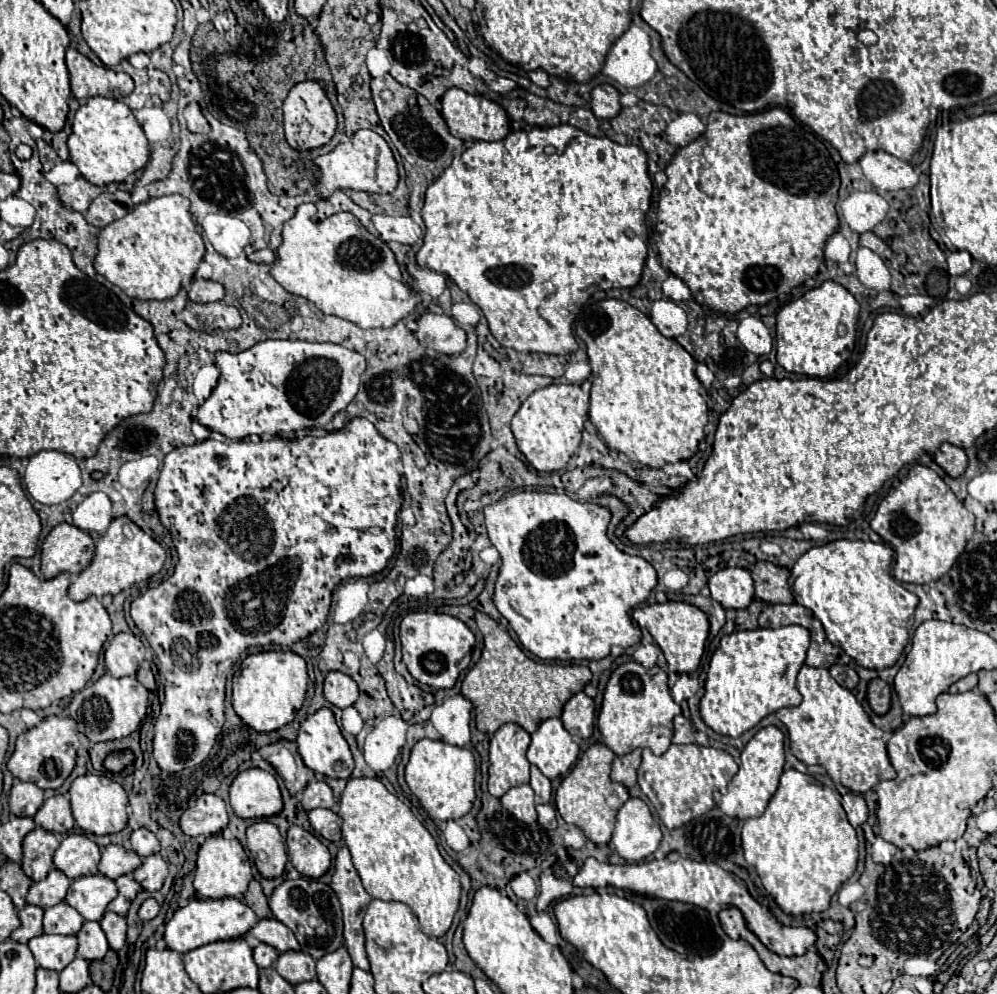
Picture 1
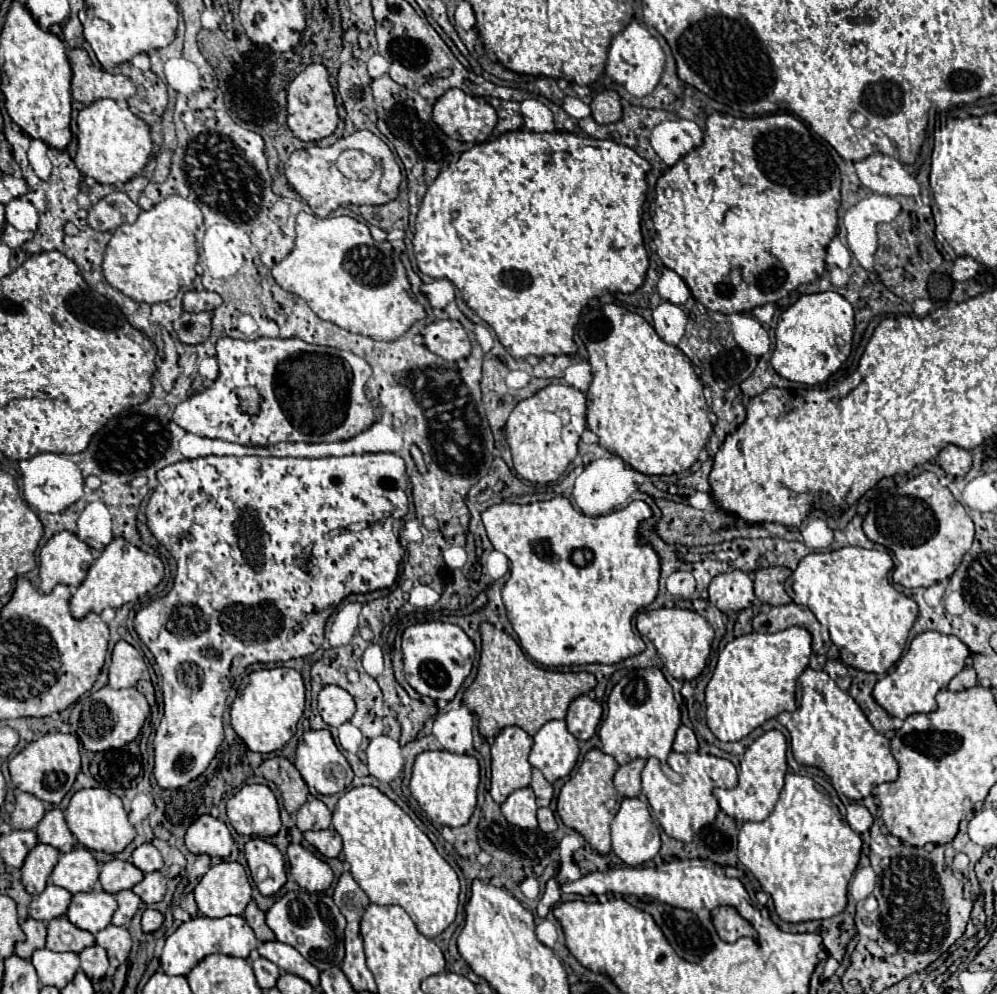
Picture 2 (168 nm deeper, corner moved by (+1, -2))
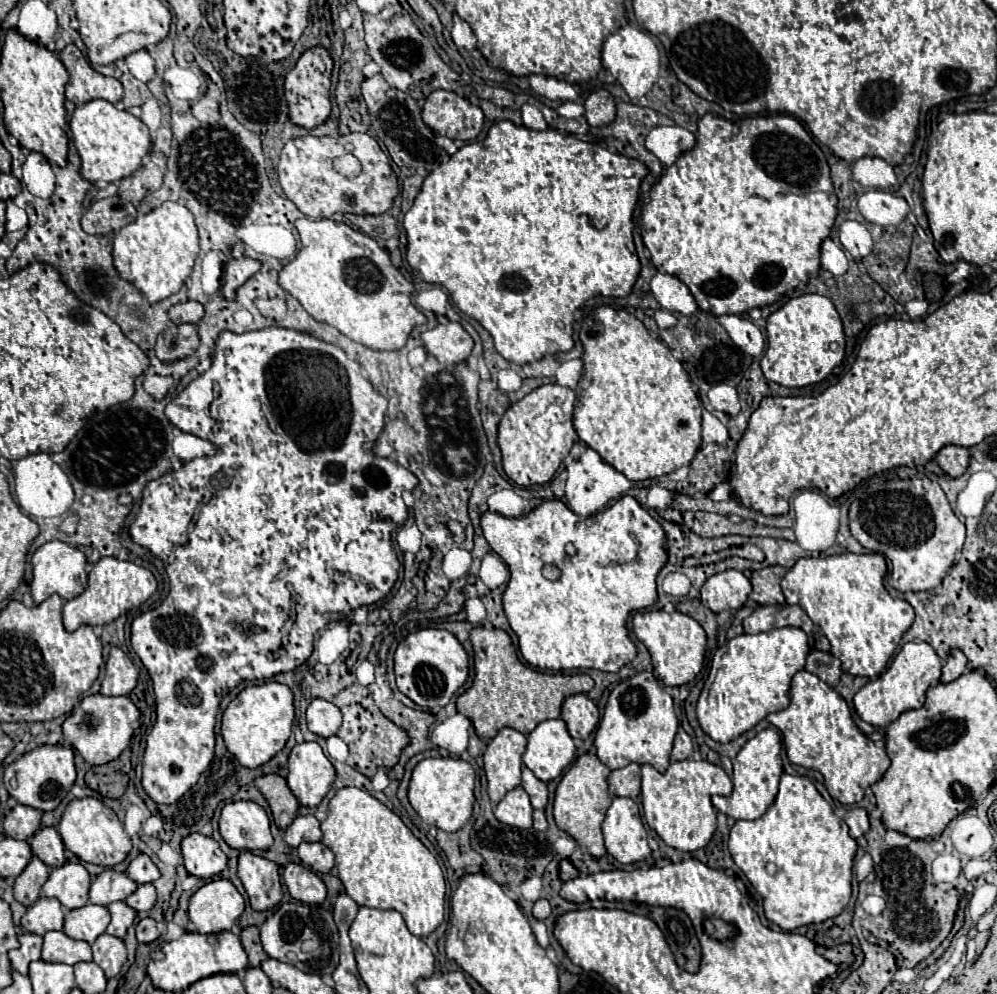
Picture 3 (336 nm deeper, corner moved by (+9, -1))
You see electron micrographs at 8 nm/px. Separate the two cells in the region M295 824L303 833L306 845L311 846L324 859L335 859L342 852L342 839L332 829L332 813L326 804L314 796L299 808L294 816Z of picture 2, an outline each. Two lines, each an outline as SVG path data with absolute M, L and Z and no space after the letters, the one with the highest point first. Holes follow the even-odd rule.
M309 796L293 818L303 834L310 830L327 830L332 826L332 813L323 801L314 796Z
M335 829L310 830L304 833L306 845L311 846L324 859L335 859L342 852L342 839Z

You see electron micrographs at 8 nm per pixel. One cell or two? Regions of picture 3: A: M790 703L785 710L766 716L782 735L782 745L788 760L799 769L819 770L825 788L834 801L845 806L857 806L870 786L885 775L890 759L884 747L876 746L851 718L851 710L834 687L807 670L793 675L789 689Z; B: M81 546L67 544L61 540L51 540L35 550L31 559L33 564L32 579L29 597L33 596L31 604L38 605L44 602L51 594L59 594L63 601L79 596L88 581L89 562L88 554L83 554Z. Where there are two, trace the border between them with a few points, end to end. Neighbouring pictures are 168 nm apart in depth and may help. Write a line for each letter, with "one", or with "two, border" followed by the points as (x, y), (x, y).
A: one
B: one

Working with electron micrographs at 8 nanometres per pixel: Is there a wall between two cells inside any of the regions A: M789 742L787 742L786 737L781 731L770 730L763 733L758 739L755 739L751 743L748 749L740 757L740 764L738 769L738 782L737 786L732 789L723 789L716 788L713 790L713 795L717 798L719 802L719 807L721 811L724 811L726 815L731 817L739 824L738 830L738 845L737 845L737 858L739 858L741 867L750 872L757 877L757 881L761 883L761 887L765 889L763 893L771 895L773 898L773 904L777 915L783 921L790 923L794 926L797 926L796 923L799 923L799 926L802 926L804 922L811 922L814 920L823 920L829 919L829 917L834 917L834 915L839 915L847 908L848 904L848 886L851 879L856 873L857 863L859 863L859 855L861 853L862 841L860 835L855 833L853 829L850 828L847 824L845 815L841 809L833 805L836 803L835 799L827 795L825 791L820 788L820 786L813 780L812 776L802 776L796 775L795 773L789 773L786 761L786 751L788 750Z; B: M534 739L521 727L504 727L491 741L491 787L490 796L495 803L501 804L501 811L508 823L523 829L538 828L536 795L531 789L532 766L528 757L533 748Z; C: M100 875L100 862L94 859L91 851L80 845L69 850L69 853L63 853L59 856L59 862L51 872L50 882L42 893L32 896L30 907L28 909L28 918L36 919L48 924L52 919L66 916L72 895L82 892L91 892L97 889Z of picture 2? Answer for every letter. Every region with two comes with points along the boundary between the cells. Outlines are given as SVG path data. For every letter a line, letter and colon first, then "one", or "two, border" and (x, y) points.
A: two, border (787, 771), (778, 798), (768, 815), (763, 820), (745, 821), (739, 825)
B: two, border (529, 786), (513, 790), (501, 804)
C: two, border (49, 882), (66, 888), (72, 894)

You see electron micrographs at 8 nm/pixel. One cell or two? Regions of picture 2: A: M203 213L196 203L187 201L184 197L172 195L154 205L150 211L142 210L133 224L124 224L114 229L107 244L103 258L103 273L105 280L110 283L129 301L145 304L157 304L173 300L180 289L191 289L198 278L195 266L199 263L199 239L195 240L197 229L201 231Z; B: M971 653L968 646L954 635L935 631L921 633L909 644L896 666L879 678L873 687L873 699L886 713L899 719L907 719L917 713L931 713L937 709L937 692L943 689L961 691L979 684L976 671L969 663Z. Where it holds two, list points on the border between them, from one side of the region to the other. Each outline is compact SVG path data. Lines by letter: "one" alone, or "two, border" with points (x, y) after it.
A: one
B: two, border (968, 662), (956, 675), (946, 687)

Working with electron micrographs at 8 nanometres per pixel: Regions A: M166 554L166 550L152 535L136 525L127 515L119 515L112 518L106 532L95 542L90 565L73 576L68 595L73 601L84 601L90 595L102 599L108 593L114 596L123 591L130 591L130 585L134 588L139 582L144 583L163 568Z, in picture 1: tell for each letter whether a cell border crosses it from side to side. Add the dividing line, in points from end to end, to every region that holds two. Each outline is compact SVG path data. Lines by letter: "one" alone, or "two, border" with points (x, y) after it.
A: one

